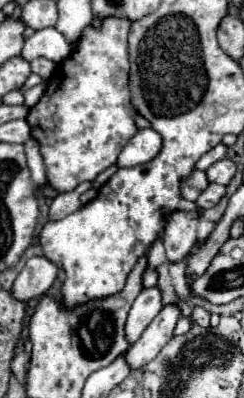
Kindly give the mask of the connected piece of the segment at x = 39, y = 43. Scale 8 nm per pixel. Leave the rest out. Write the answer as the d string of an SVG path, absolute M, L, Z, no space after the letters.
M46 27L36 31L30 39L26 39L22 47L22 57L26 61L32 61L36 57L46 57L54 63L60 63L64 57L68 57L72 51L72 43L66 41L66 37L56 27Z

